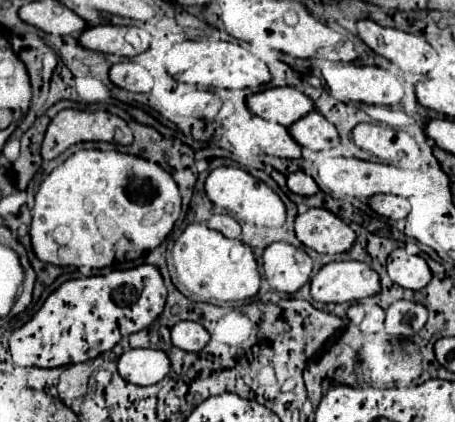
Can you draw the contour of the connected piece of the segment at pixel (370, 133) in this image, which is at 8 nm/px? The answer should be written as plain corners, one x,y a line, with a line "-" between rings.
357,124
351,130
351,138
361,150
373,150
373,156
379,160
395,160
395,156
399,156
399,152
405,154
407,148
409,156
419,156
419,146
407,132
383,124

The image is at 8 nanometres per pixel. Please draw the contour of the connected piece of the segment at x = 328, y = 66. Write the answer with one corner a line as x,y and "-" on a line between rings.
323,62
321,76
327,84
327,90
333,98
347,98
353,102
363,102
363,104
377,104
377,106
387,106
387,104
399,104
403,98
403,86
397,82
393,76
389,76
383,68
379,66
357,66
357,64
337,64
337,62

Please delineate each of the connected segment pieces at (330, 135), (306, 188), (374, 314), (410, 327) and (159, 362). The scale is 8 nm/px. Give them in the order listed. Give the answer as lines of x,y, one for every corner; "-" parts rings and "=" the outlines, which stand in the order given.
309,112
307,116
299,118
295,124
291,124
289,134
293,140
301,146
302,150
317,152
337,146
339,134
331,122
327,122
319,112
=
297,170
297,172
293,172
293,174
287,176
287,188
293,194
299,194
299,196
313,196
313,194
319,192
315,180
309,174
301,172
301,170
=
379,306
371,308
359,328
361,332
379,332
383,328
383,310
=
397,300
387,308
385,332
393,336
413,336
427,322
427,308
409,300
=
133,348
123,352
117,368
123,380
137,386
151,386
171,372
171,362
163,350

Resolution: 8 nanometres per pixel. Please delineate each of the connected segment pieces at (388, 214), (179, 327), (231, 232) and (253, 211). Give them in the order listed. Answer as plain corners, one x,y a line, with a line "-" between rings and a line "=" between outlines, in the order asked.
375,194
371,200
369,200
369,206
379,214
379,216
385,216
385,218
393,218
393,220
401,220
409,214
411,206
405,198
401,196
393,196
393,194
=
179,322
171,330
171,340
185,352
199,352
209,342
209,332
197,322
=
227,214
211,216
211,218
207,220
207,226
209,226
211,230
221,232
225,238
239,238
239,236
241,236
241,226
239,226
239,222
237,222
233,216
227,216
=
233,166
215,168
205,180
205,192
215,206
229,210
235,218
247,224
263,228
279,228
285,222
285,204
281,202
281,198
269,186
265,186
261,180
253,178
249,172
241,168

